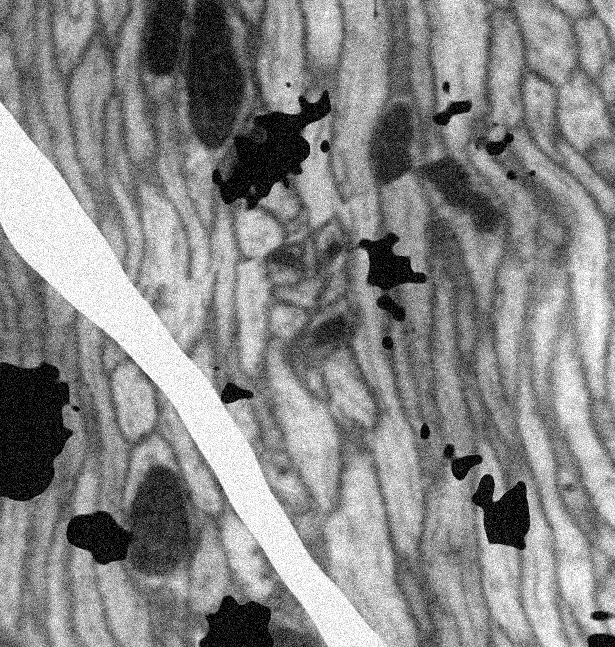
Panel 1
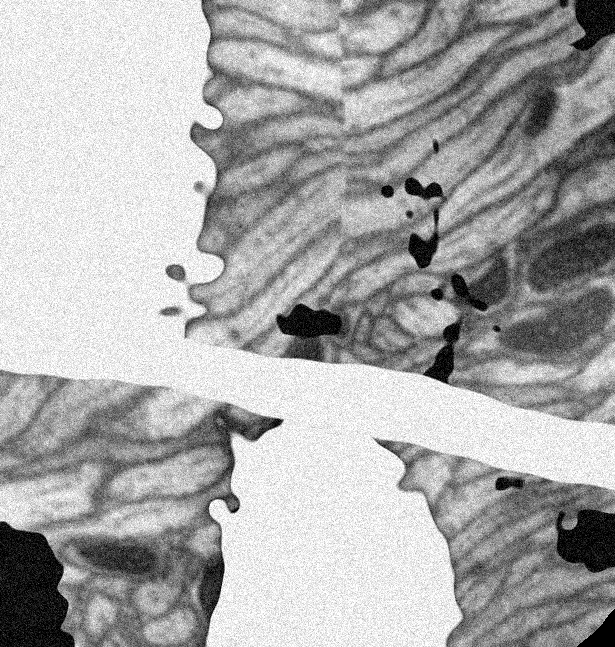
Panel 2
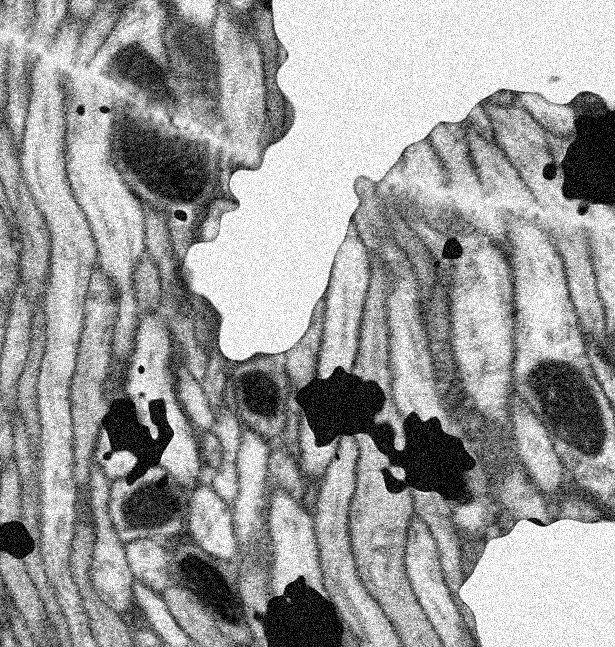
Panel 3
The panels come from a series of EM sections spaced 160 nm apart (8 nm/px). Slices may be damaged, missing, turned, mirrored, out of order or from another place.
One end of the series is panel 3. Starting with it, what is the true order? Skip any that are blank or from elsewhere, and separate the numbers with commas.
3, 2, 1

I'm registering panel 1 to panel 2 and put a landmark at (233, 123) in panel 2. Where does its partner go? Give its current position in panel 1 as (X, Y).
(528, 258)

